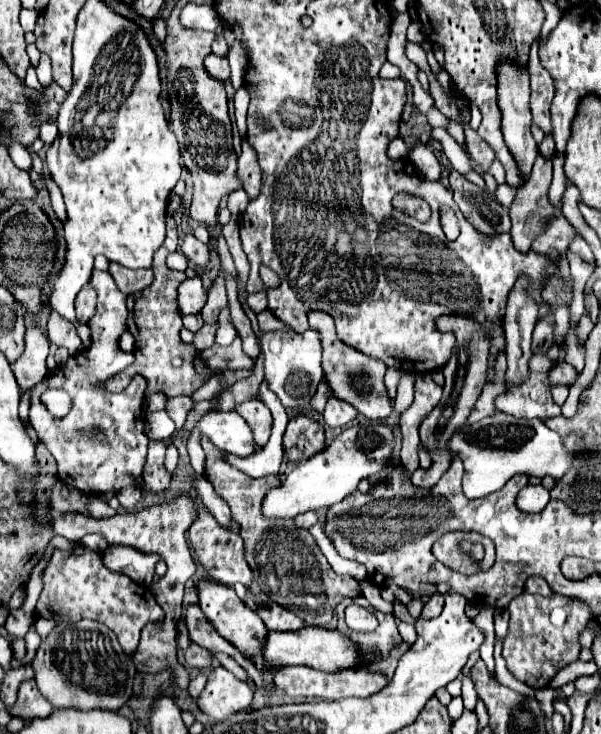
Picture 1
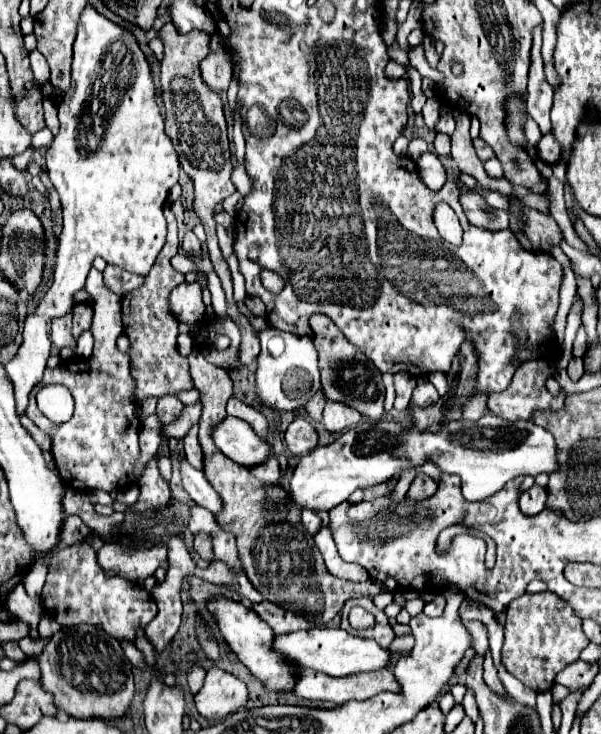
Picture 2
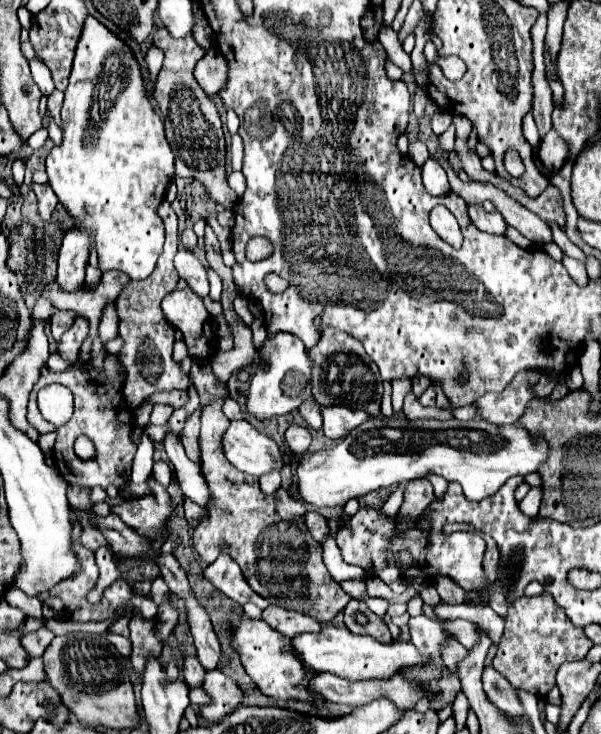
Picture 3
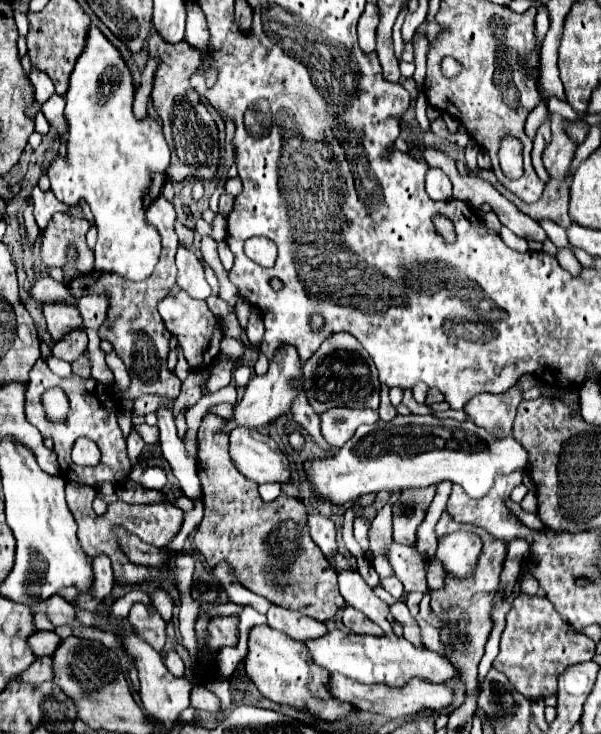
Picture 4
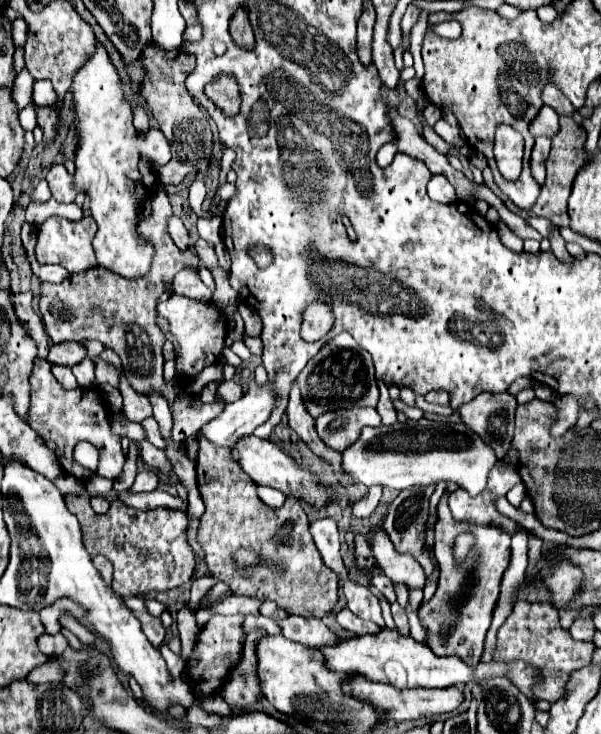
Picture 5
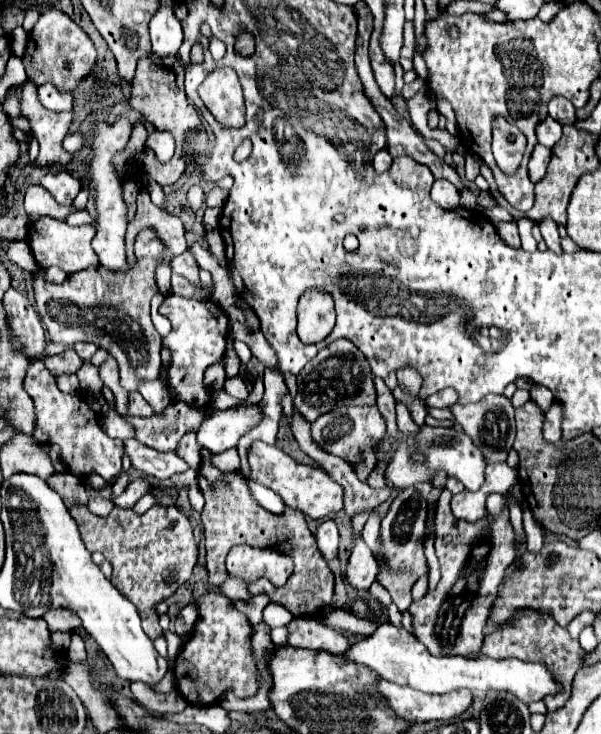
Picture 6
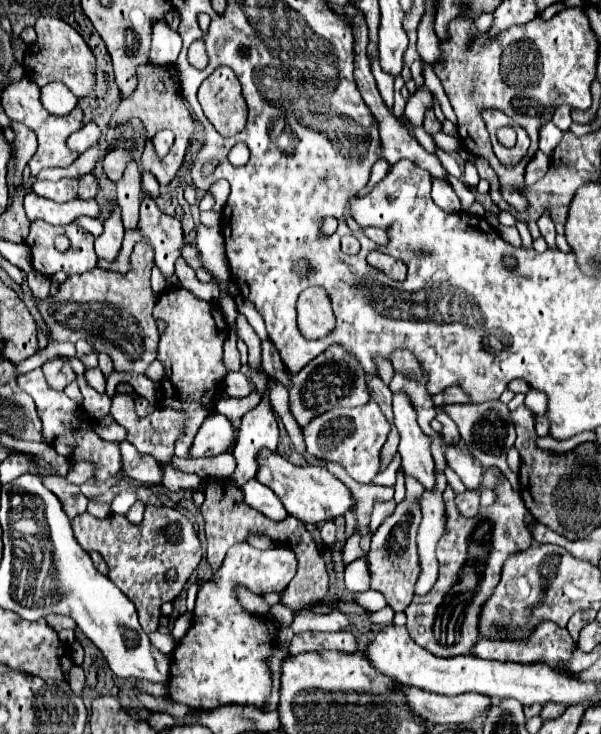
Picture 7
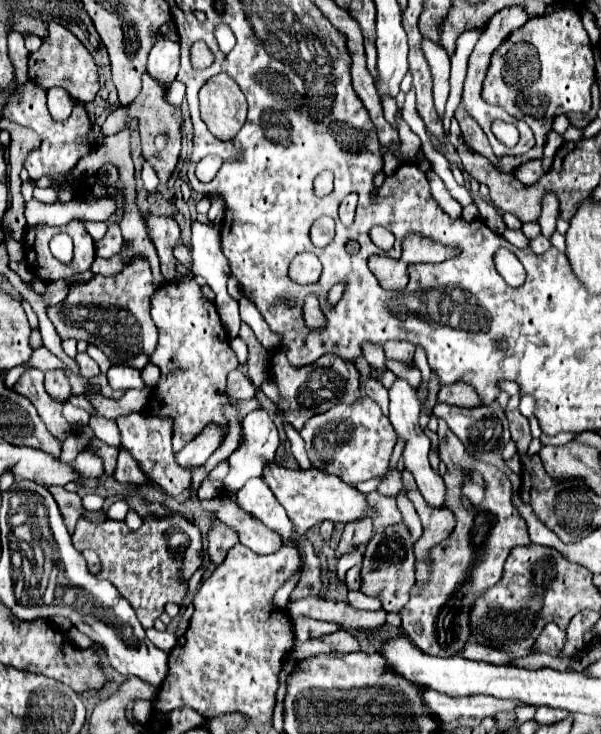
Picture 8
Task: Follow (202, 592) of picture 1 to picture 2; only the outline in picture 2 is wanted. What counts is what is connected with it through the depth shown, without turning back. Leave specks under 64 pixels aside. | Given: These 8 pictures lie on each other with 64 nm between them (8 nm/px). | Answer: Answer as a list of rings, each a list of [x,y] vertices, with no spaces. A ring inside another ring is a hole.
[[[214,596],[204,606],[206,606],[208,614],[216,620],[226,644],[234,650],[238,660],[256,678],[260,678],[268,686],[268,690],[286,690],[286,692],[290,692],[294,688],[294,672],[296,672],[294,666],[288,664],[282,656],[278,656],[272,650],[274,632],[272,632],[272,628],[268,628],[268,624],[264,624],[264,620],[260,620],[260,616],[256,616],[254,610],[250,610],[242,602],[236,602],[236,600],[226,598],[226,596]]]

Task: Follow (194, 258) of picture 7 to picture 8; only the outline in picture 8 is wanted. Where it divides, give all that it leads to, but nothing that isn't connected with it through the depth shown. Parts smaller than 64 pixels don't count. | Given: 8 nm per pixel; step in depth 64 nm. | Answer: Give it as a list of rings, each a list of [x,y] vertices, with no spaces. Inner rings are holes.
[[[178,244],[178,246],[174,248],[174,256],[176,256],[176,258],[178,258],[178,262],[182,262],[186,268],[190,268],[190,266],[192,266],[192,250],[190,250],[188,246]]]

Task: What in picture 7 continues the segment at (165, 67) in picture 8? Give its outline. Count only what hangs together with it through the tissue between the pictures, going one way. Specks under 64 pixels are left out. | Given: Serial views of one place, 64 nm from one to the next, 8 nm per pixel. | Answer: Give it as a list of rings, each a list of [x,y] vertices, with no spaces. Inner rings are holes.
[[[166,20],[152,24],[152,50],[150,50],[152,64],[160,66],[174,64],[180,48],[182,48],[182,38],[178,30],[174,30]]]

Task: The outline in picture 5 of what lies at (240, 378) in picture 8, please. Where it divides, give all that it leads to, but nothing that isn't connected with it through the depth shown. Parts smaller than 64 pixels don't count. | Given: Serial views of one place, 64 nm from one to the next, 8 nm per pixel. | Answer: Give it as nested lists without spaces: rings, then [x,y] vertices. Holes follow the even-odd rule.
[[[232,378],[232,380],[224,382],[224,384],[220,384],[216,398],[224,400],[224,402],[232,402],[232,400],[238,400],[242,394],[244,394],[244,390],[242,390],[240,380],[238,378]]]

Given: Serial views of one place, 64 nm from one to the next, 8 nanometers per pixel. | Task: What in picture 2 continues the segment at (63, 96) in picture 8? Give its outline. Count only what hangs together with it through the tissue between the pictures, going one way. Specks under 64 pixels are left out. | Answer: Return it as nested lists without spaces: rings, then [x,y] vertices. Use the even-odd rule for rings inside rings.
[[[32,50],[30,52],[30,62],[32,62],[32,72],[34,72],[34,78],[44,84],[48,78],[50,78],[50,70],[48,70],[48,64],[46,60],[42,58],[42,54],[38,50]]]

